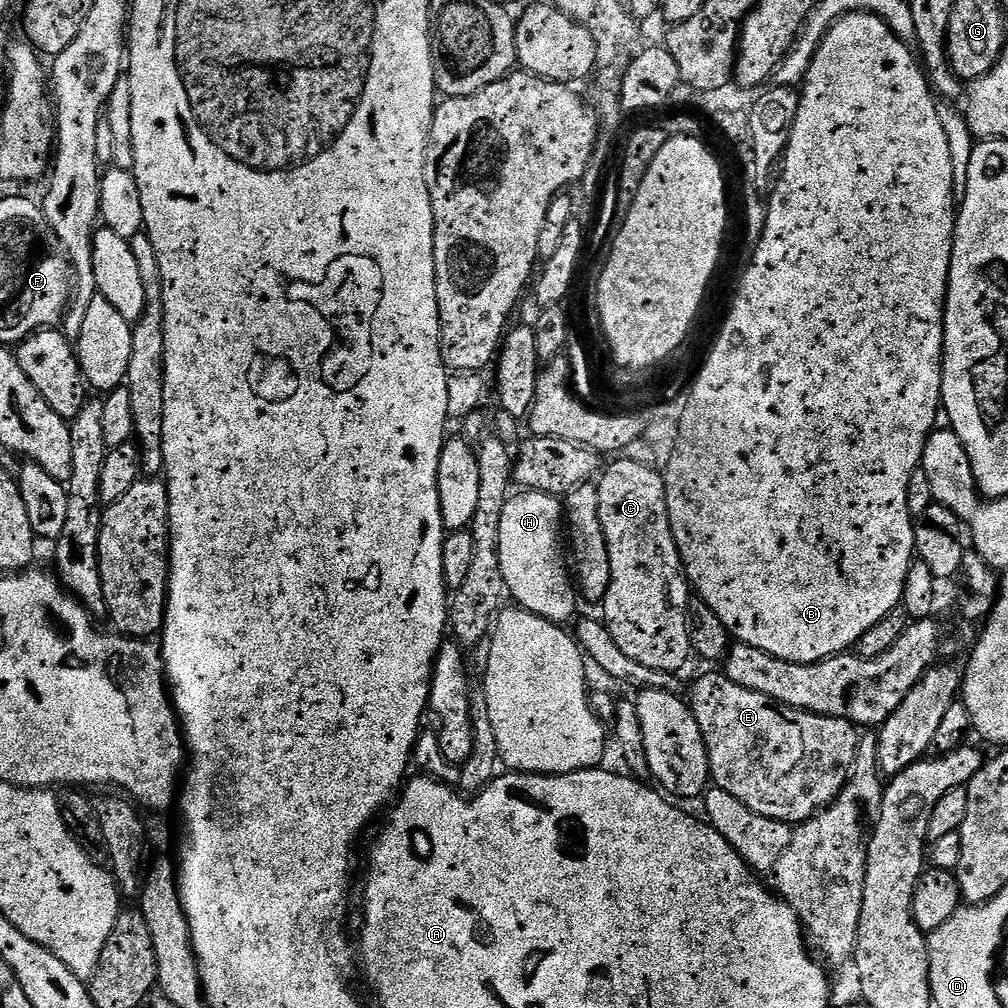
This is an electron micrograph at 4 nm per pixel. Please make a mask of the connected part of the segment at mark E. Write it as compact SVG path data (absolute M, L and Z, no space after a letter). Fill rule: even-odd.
M719 671L716 672L708 672L693 682L692 700L690 699L692 713L702 730L702 738L708 751L711 783L719 791L738 798L738 802L754 810L754 814L780 820L783 824L799 826L805 820L811 820L816 813L830 807L840 797L840 791L848 785L848 777L852 775L861 729L849 720L819 716L779 704L766 694L746 690L730 682Z

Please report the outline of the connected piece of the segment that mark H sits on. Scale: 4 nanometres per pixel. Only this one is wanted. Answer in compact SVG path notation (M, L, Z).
M521 491L521 496L509 495L504 502L502 522L500 523L500 565L502 578L509 597L512 596L517 605L527 612L533 612L544 620L557 626L567 625L567 620L576 612L578 592L574 587L573 577L570 575L569 565L566 563L566 552L560 549L560 530L562 534L562 504L557 497L550 493Z

